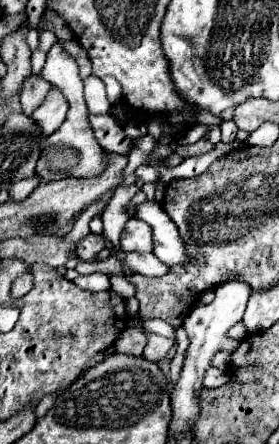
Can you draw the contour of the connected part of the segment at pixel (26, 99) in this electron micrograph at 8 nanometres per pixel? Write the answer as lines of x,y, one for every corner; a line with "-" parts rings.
29,76
19,94
23,114
31,116
41,106
41,102
45,100
47,94
49,94
49,82
43,82
41,76

